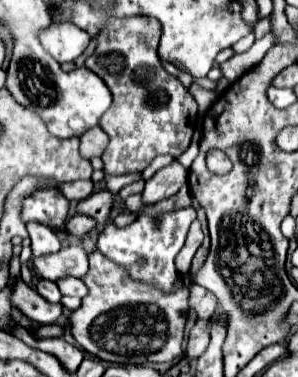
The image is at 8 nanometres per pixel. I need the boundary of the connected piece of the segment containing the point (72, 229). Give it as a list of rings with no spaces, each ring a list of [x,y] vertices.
[[[74,214],[68,224],[66,224],[66,232],[72,236],[84,236],[90,230],[94,230],[98,226],[98,222],[90,216],[82,216],[82,214]]]

